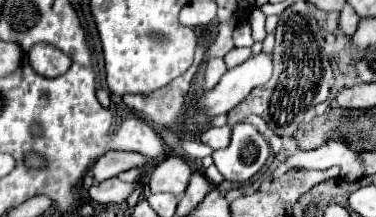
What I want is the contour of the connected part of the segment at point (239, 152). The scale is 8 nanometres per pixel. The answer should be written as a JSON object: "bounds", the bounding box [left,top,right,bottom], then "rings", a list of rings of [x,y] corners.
{"bounds":[212,123,270,181],"rings":[[[248,123],[232,127],[232,141],[226,149],[214,151],[212,159],[228,181],[248,181],[266,163],[270,153],[268,141]]]}

